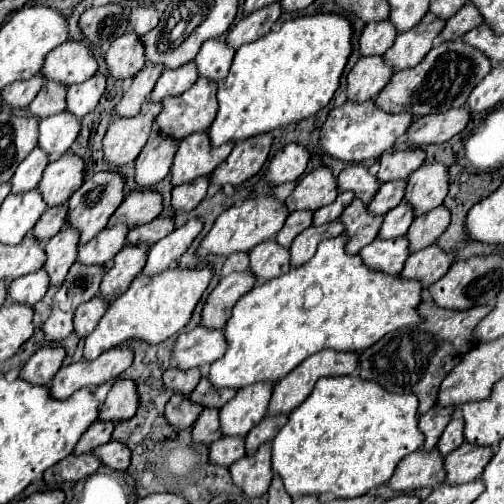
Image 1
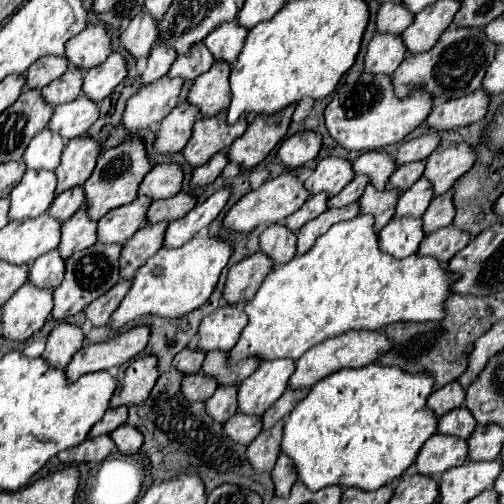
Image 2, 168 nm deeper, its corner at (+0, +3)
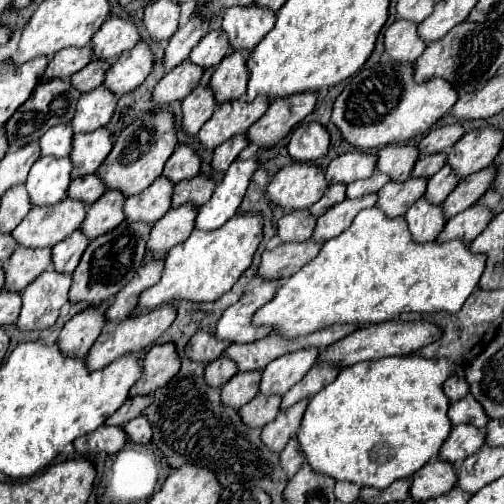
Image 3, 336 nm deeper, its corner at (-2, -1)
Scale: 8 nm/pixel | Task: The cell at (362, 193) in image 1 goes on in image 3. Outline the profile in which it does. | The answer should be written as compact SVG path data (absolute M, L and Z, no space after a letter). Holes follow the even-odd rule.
M386 146L378 150L376 170L390 176L392 182L404 182L410 178L418 150L414 146Z

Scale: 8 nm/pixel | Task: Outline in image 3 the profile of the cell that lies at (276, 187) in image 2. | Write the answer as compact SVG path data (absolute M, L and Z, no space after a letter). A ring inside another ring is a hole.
M294 162L278 170L268 186L268 200L282 210L302 210L318 202L328 184L322 172L312 164Z

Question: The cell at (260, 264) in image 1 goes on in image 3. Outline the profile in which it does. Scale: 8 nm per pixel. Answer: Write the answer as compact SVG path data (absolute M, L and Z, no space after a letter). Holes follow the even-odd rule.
M294 210L292 214L284 214L278 220L278 228L276 228L276 236L280 238L282 244L286 242L306 242L312 236L314 230L314 222L316 218L308 218L310 214L306 210Z

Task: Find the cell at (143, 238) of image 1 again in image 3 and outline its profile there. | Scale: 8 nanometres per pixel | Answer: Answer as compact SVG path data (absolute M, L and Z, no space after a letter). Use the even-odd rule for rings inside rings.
M198 174L192 180L182 180L174 186L170 208L178 208L182 204L194 204L196 208L200 208L202 204L206 204L212 198L214 186L216 184L210 178L204 178L202 174Z

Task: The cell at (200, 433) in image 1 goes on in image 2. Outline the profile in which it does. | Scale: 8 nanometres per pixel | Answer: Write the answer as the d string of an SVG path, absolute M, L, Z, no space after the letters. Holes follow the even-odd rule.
M218 386L214 396L206 400L206 408L208 408L208 414L214 418L214 420L220 420L222 424L238 410L238 400L236 400L236 390L238 386Z

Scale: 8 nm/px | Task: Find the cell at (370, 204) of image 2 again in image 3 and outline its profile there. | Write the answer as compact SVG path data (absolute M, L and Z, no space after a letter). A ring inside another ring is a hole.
M408 178L406 182L388 182L378 190L376 206L390 218L404 216L410 204L422 198L426 190L424 178Z

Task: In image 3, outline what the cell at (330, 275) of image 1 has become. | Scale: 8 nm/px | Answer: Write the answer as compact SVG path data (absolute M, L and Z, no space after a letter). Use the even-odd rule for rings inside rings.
M374 206L362 210L354 218L348 230L322 244L320 252L306 266L302 266L294 276L290 276L284 284L280 284L274 298L256 310L252 324L270 326L274 334L292 340L336 324L356 324L356 326L380 324L386 320L394 320L402 312L456 314L466 302L466 298L478 286L484 262L486 256L470 254L468 246L460 240L452 240L448 244L412 242L404 218L386 218L386 214Z

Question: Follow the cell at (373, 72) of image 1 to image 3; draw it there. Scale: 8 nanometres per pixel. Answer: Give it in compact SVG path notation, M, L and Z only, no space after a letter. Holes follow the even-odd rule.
M396 20L384 34L384 52L394 62L412 64L426 48L426 44L418 38L414 22Z

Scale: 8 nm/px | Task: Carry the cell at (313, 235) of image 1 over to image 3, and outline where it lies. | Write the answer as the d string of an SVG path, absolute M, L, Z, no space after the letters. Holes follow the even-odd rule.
M368 194L356 200L344 200L336 206L332 206L326 214L322 214L316 220L316 228L312 232L312 242L326 242L334 236L338 236L340 232L344 232L352 220L356 218L356 214L364 208L370 208L376 204L376 194Z

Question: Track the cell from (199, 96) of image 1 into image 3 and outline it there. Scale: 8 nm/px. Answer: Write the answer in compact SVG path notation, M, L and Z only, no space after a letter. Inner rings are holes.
M232 52L214 70L208 88L212 90L216 104L240 100L246 94L246 84L248 84L246 58L248 52Z

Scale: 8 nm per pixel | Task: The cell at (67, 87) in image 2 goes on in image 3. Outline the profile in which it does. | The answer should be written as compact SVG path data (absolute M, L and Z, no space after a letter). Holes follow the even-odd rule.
M92 60L90 64L86 64L78 74L70 76L70 82L74 82L74 88L80 88L80 92L90 92L94 88L98 88L104 80L104 72L108 70L112 62L104 62L104 60Z

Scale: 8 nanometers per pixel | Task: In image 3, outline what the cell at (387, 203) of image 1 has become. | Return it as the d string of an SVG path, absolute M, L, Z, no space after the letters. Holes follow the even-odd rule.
M430 154L430 156L420 156L414 164L412 178L430 178L434 176L442 166L446 164L446 154Z

